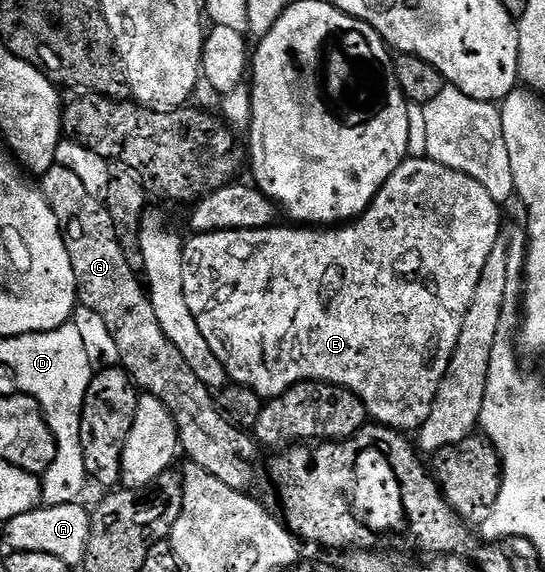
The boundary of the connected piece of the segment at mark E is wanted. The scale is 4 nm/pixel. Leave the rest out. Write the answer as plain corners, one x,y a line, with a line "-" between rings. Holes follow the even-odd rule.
408,158
401,166
397,166
397,170
393,170
393,174
389,174
370,206
360,216
342,226
272,226
257,230
225,230
192,235
192,240
188,239
183,246
185,302
189,302
189,310
199,314
197,326
201,326
205,342
209,342
209,350
217,354
234,383
251,388
264,398
280,396
282,392
288,392
294,384
304,382
335,384
338,388
357,394
374,423
411,434
423,427
433,410
439,384
451,365
457,338
461,338
465,314
473,302
477,282
481,282
481,270
485,270
485,262
489,262
493,246
500,243
499,211
501,205
493,202
493,194
489,194
489,190
485,190
485,186
481,186
477,178
469,178
469,174
461,174
449,166
441,166
436,160
-
203,312
231,312
231,328
227,328
225,317
205,316

